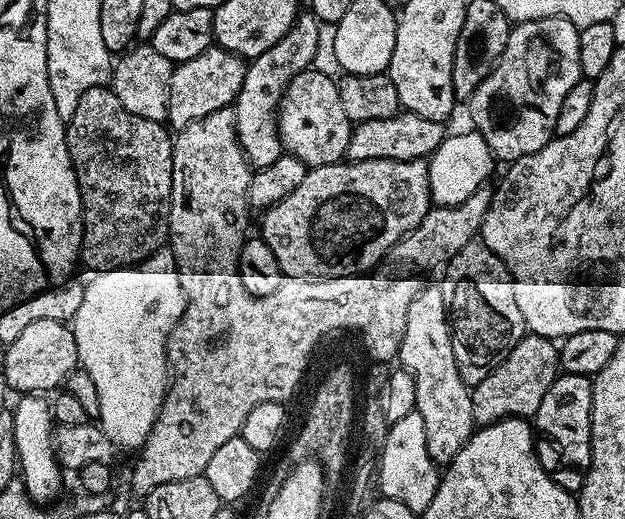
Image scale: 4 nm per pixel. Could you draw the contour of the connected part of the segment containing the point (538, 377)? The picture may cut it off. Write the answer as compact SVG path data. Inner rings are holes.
M525 333L524 339L514 344L510 356L506 356L486 380L471 387L473 423L481 427L501 422L504 418L531 419L538 412L538 404L542 404L542 396L550 392L550 384L554 384L559 370L557 343L551 338Z

